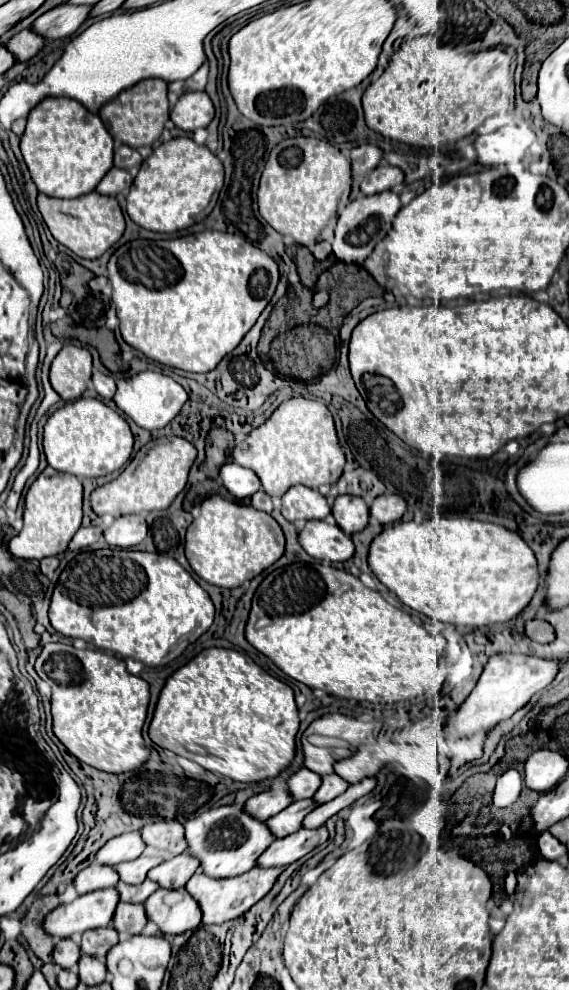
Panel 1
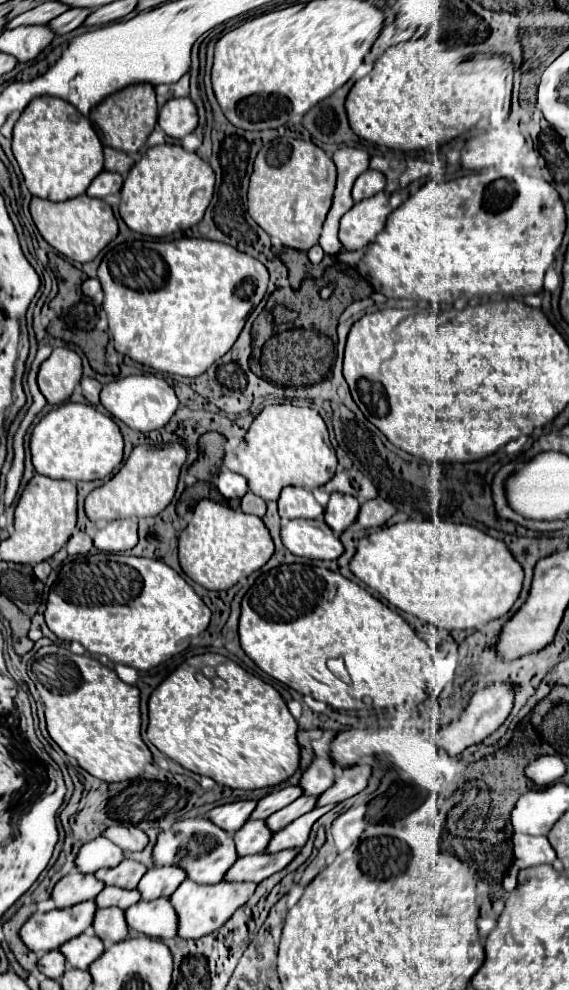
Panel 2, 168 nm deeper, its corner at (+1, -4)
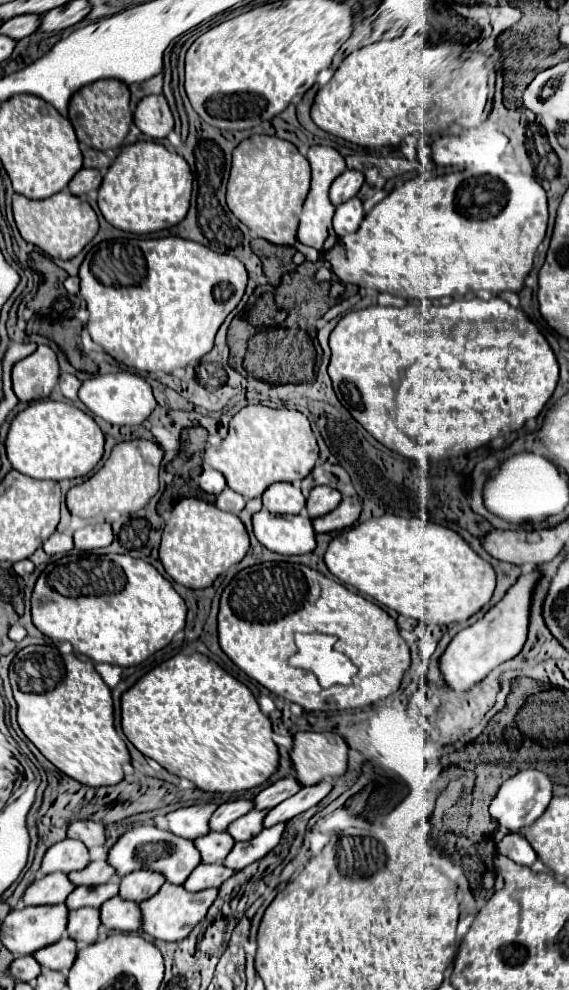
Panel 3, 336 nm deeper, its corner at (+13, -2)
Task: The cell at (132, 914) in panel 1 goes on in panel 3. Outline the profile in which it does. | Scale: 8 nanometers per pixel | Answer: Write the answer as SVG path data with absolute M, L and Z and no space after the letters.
M83 907L83 909L69 913L67 931L69 931L71 939L75 939L77 955L83 947L89 947L91 943L95 943L99 939L99 927L101 927L99 909Z

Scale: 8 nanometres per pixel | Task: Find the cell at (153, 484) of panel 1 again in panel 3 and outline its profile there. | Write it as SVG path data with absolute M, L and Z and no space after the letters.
M137 439L119 443L105 465L87 481L77 487L71 487L67 493L67 509L71 515L91 519L97 515L105 515L109 511L133 513L143 509L149 499L159 491L159 467L163 461L163 449L151 441Z

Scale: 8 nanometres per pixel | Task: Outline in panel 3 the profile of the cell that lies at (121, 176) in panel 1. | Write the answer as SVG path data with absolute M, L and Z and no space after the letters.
M81 169L69 183L69 191L73 195L85 195L93 189L99 189L103 183L103 175L97 169Z

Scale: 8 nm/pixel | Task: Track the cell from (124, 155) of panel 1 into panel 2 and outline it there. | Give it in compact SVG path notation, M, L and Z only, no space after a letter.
M105 147L105 149L103 149L103 155L105 155L105 165L103 165L103 169L115 171L115 173L119 173L119 175L123 175L123 177L129 173L129 169L131 169L131 165L133 165L133 159L131 159L127 153L117 151L117 149L111 149L111 147Z

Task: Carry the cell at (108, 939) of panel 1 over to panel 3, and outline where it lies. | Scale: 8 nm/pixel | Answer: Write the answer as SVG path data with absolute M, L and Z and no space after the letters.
M65 935L57 943L35 951L33 957L41 963L41 967L67 973L75 961L75 957L77 957L77 945L71 937Z

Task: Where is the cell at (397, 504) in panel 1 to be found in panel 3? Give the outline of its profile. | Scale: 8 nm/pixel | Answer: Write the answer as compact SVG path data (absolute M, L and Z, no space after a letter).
M345 497L339 507L325 517L313 519L313 527L317 533L331 533L331 531L343 531L353 527L359 521L359 515L363 511L363 503L357 497Z

